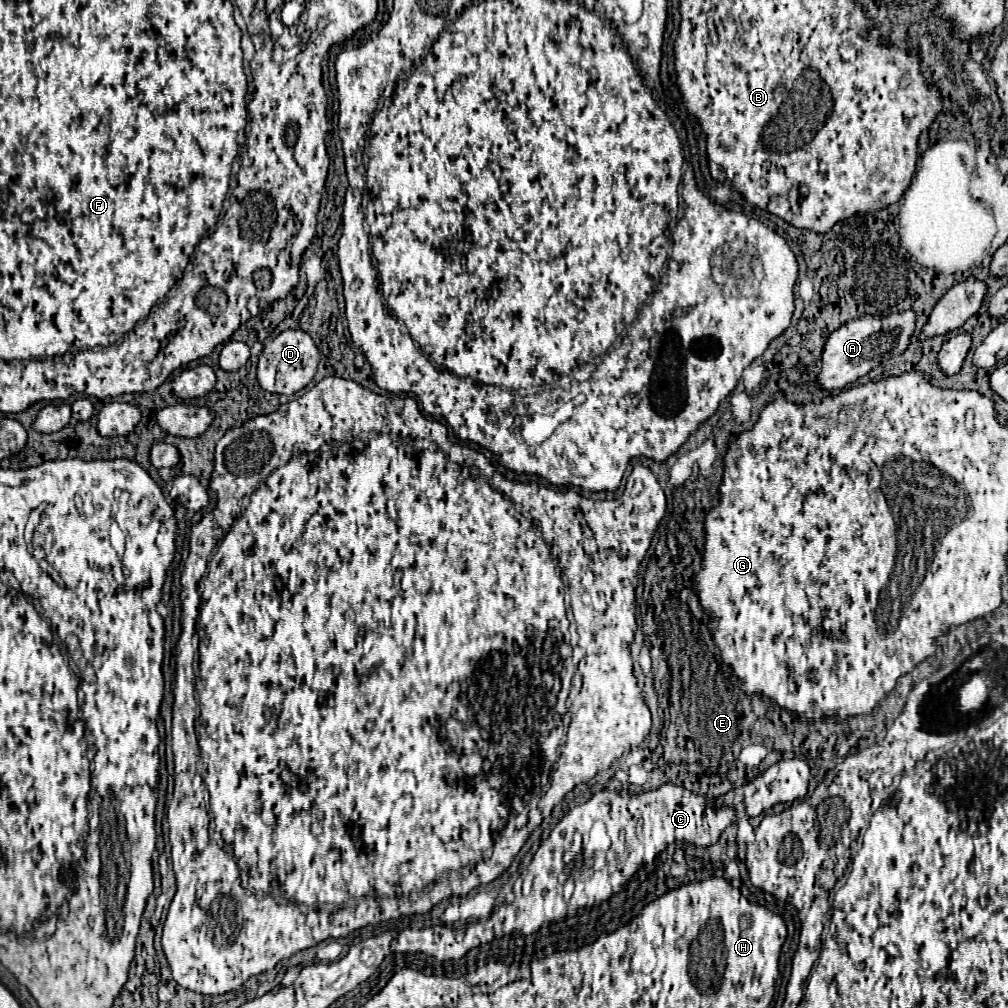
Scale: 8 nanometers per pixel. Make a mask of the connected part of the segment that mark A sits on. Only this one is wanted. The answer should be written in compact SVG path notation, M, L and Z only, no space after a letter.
M896 312L884 318L862 316L842 324L836 332L832 332L822 348L818 360L818 374L816 384L822 390L842 390L848 384L856 382L860 376L868 374L874 366L882 364L884 360L898 356L906 350L910 336L914 332L914 312Z

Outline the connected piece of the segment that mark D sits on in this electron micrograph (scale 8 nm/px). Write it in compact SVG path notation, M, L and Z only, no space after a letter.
M286 330L272 338L270 342L266 342L258 360L258 382L268 392L296 394L298 390L306 388L312 382L318 362L320 352L310 334L306 334L304 330Z

